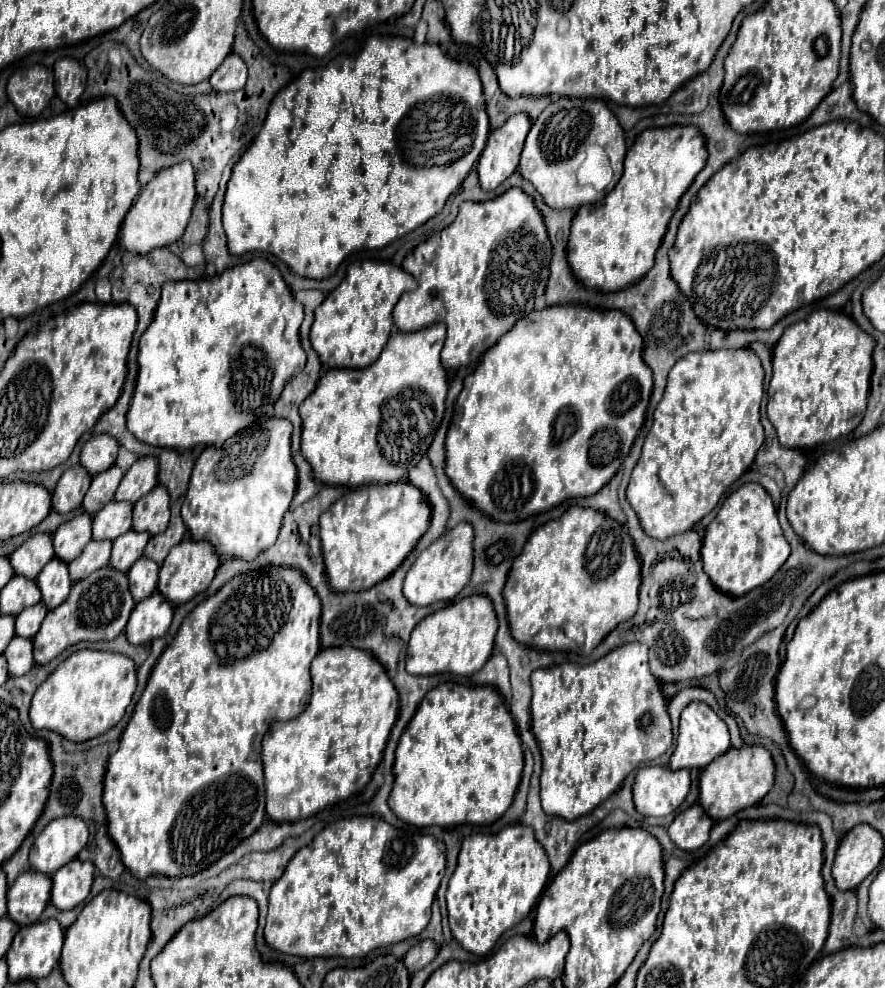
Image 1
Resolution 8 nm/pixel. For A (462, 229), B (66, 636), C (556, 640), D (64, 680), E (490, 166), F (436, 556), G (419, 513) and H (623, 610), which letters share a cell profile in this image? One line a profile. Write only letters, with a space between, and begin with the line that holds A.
A
B
C H
D
E
F
G

